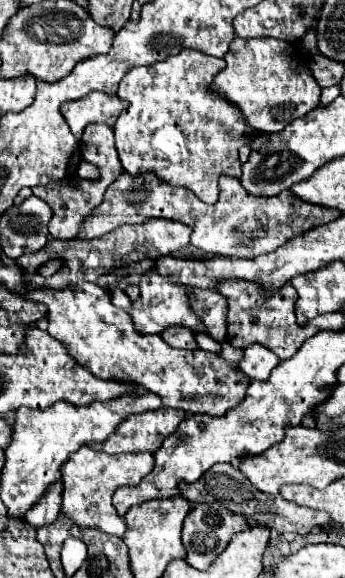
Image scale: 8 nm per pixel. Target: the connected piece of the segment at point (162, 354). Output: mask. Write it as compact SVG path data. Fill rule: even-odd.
M79 281L67 289L41 289L25 293L35 303L49 307L49 335L65 341L69 353L81 361L99 379L127 379L135 381L163 399L165 407L175 407L189 413L207 413L223 417L233 405L241 403L249 377L233 367L241 359L241 351L223 343L221 355L199 351L185 351L169 347L159 335L137 337L129 315L123 309L111 305L111 295L103 287L87 281Z

